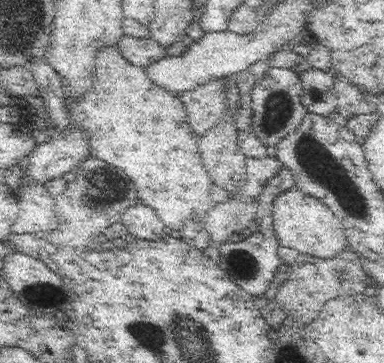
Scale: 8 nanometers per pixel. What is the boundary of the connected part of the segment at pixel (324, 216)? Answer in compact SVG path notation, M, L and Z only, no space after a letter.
M295 186L275 198L272 214L272 226L283 247L297 249L298 252L324 260L331 259L349 248L338 217L317 198L304 195Z

